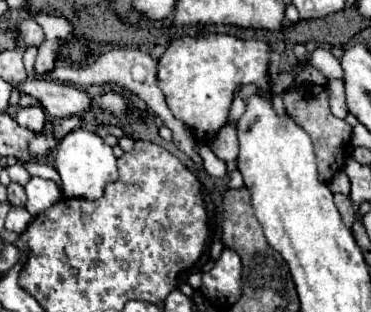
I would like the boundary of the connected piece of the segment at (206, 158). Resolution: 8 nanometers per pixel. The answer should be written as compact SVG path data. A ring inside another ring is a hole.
M196 145L194 149L196 149L196 153L202 157L202 165L204 165L204 171L206 171L208 175L222 179L222 177L228 173L224 161L218 159L218 157L214 155L214 151L210 151L208 145Z

